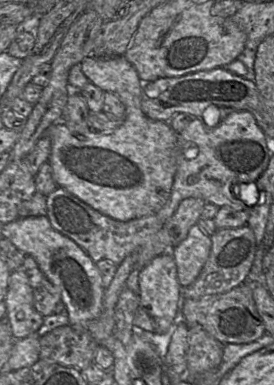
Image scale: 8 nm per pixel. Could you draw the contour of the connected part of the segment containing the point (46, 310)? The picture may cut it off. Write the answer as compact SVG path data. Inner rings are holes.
M32 256L25 257L22 270L27 274L33 289L36 310L43 317L55 314L55 307L62 301L60 290L47 279Z

